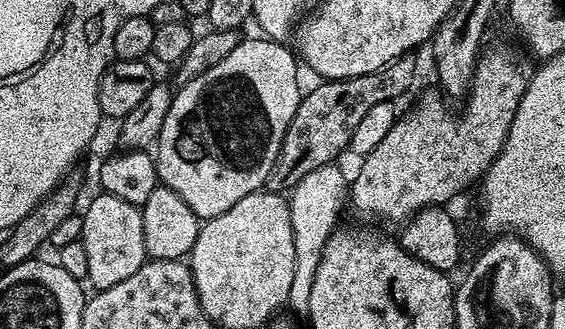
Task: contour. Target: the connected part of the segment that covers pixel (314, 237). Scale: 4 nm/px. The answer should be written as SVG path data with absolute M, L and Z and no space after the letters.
M329 165L322 169L314 169L314 173L306 173L298 185L291 188L288 208L290 209L290 225L294 229L294 281L290 281L290 293L287 306L303 312L310 301L310 289L314 286L314 275L318 273L322 253L326 249L326 241L338 230L336 223L340 219L340 210L346 207L346 196L350 191L350 183L339 171L339 166Z

